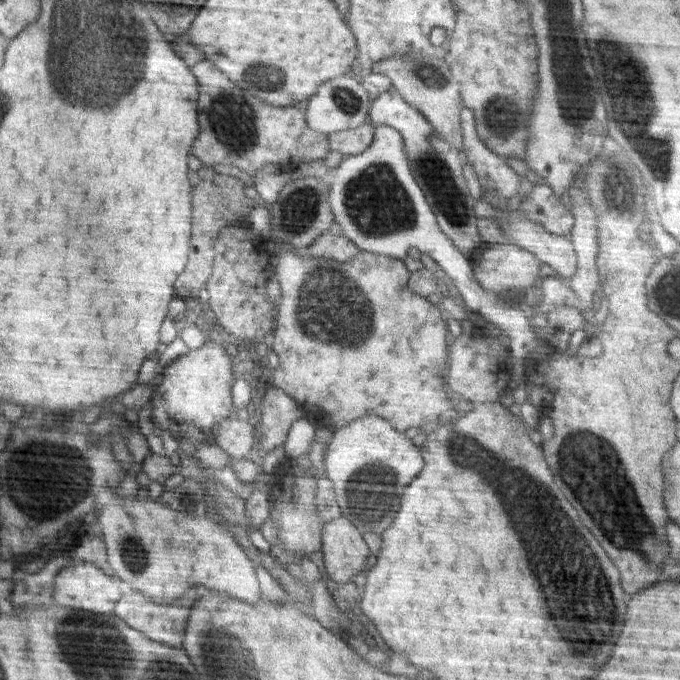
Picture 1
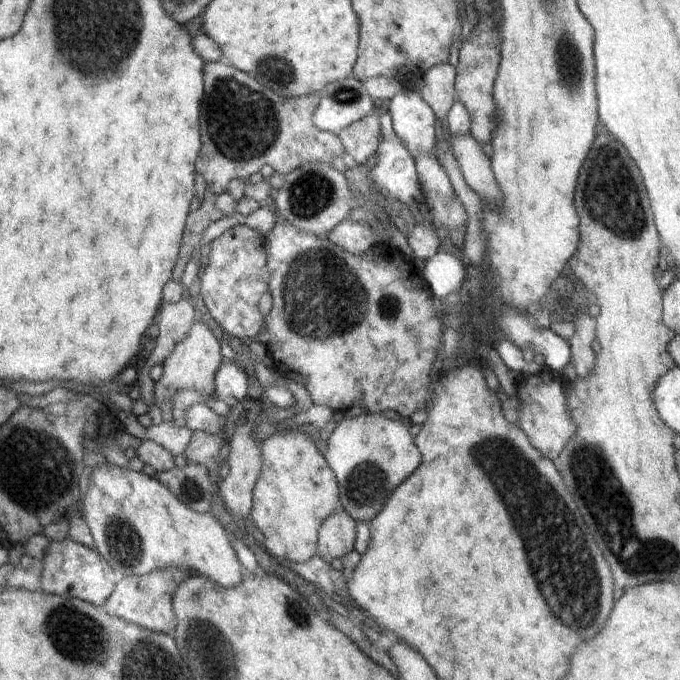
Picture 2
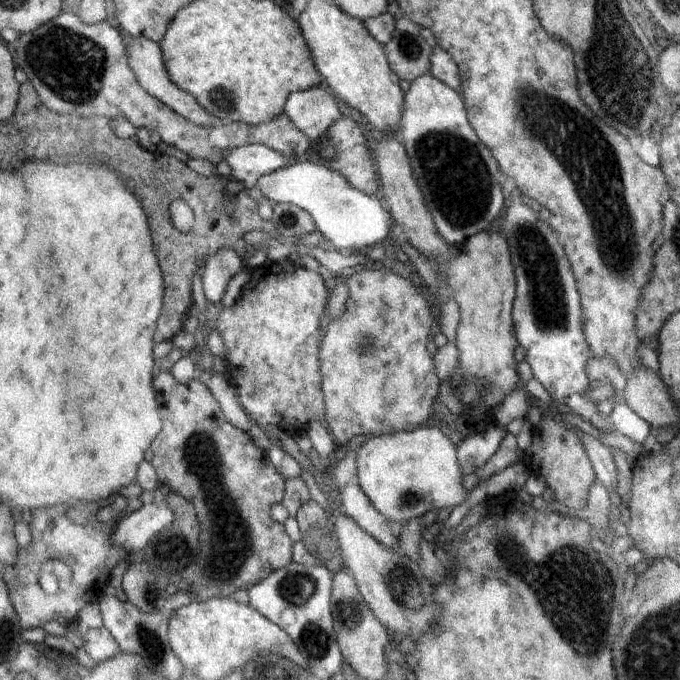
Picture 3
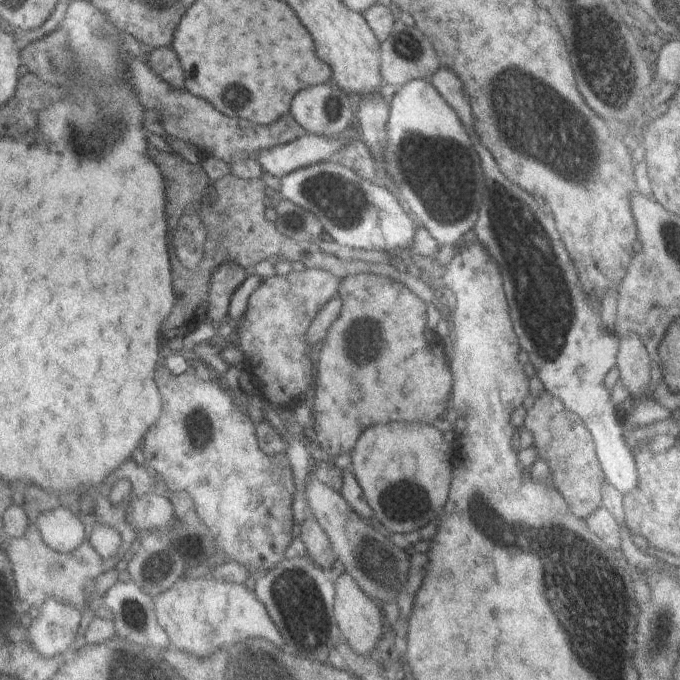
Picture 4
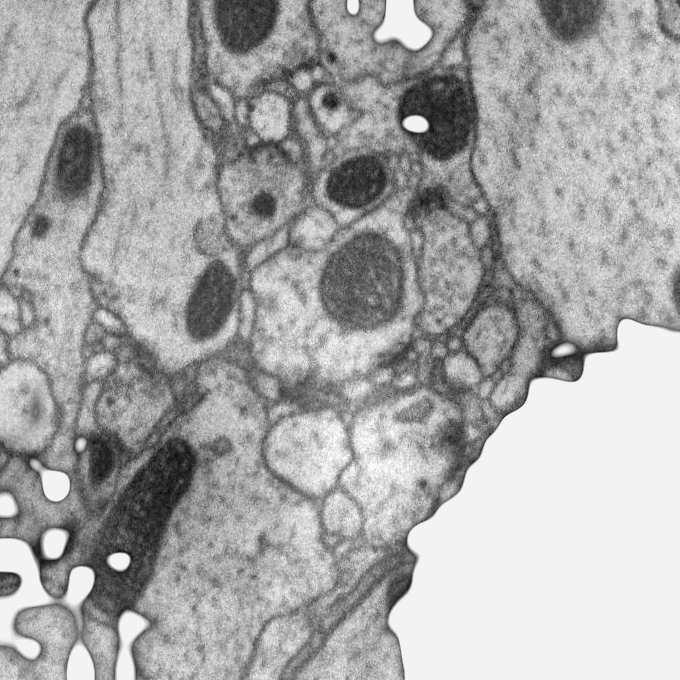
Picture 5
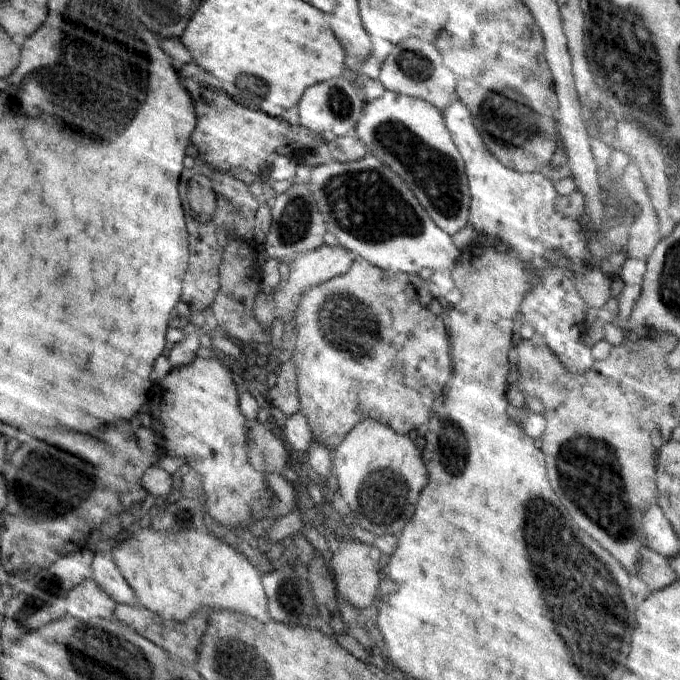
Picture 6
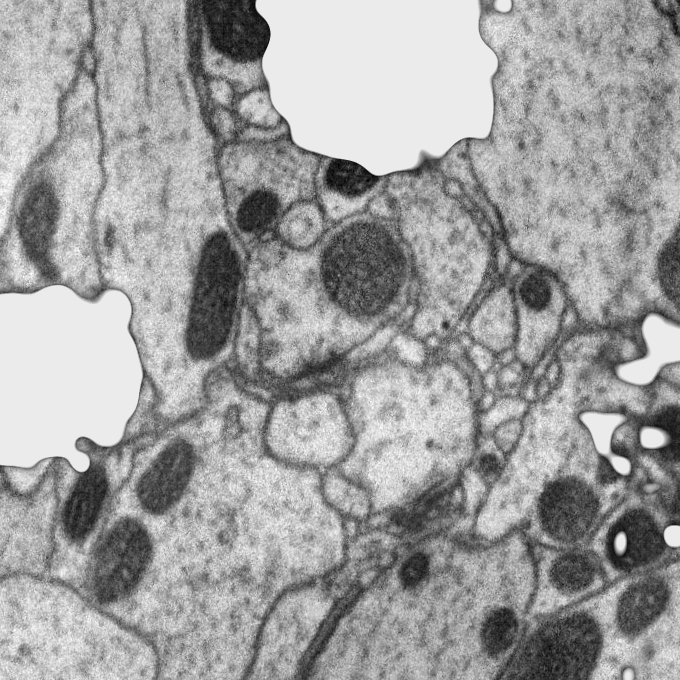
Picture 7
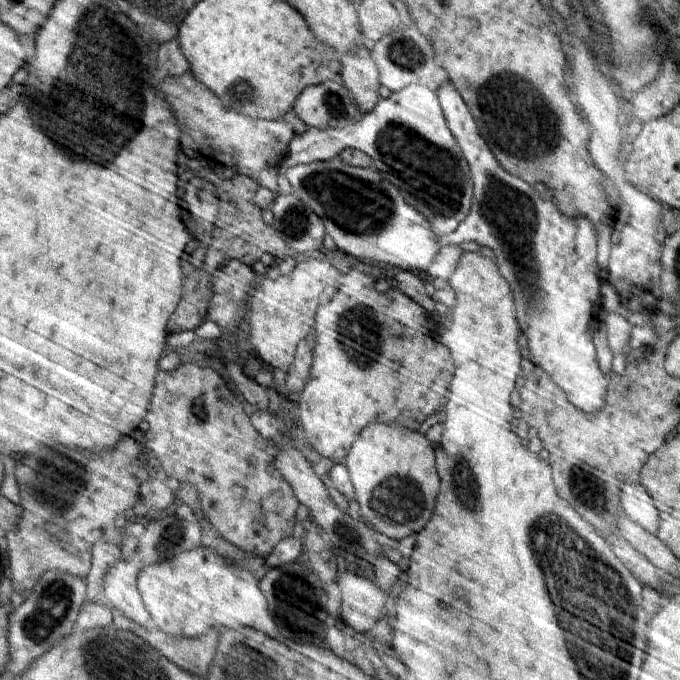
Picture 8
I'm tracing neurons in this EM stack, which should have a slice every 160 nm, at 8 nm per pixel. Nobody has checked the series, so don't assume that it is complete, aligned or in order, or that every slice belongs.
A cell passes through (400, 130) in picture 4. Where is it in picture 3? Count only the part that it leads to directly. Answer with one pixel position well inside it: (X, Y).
(462, 185)

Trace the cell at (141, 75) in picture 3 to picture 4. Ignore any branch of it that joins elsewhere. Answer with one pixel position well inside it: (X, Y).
(163, 62)

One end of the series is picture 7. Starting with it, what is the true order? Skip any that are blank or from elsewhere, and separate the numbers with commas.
7, 5, 2, 1, 6, 8, 4, 3

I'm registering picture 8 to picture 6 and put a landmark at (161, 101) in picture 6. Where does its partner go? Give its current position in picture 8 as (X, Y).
(161, 101)

